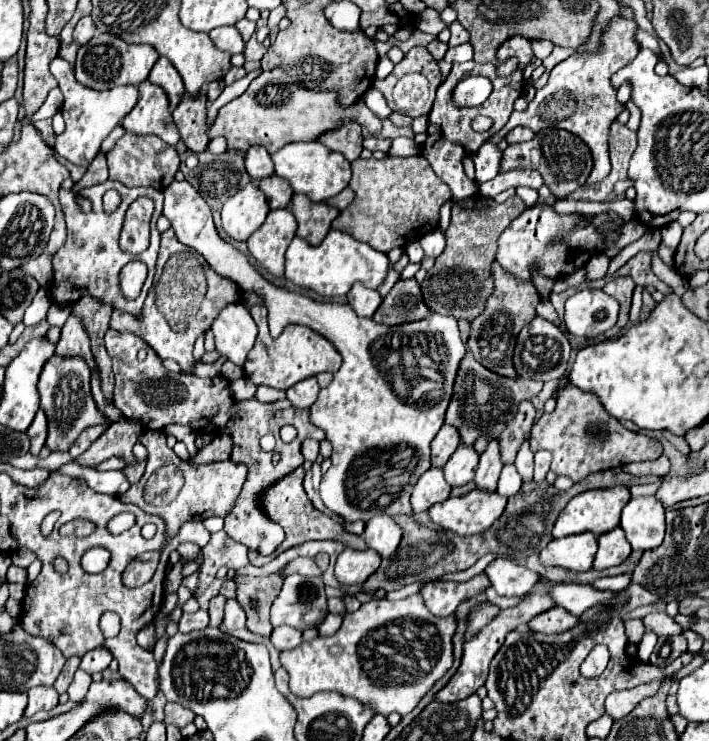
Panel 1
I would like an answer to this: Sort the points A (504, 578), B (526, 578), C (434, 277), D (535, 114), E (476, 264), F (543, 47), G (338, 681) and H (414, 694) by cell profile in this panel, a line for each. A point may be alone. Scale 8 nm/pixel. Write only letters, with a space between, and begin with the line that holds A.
A B
C E
D
F
G H

